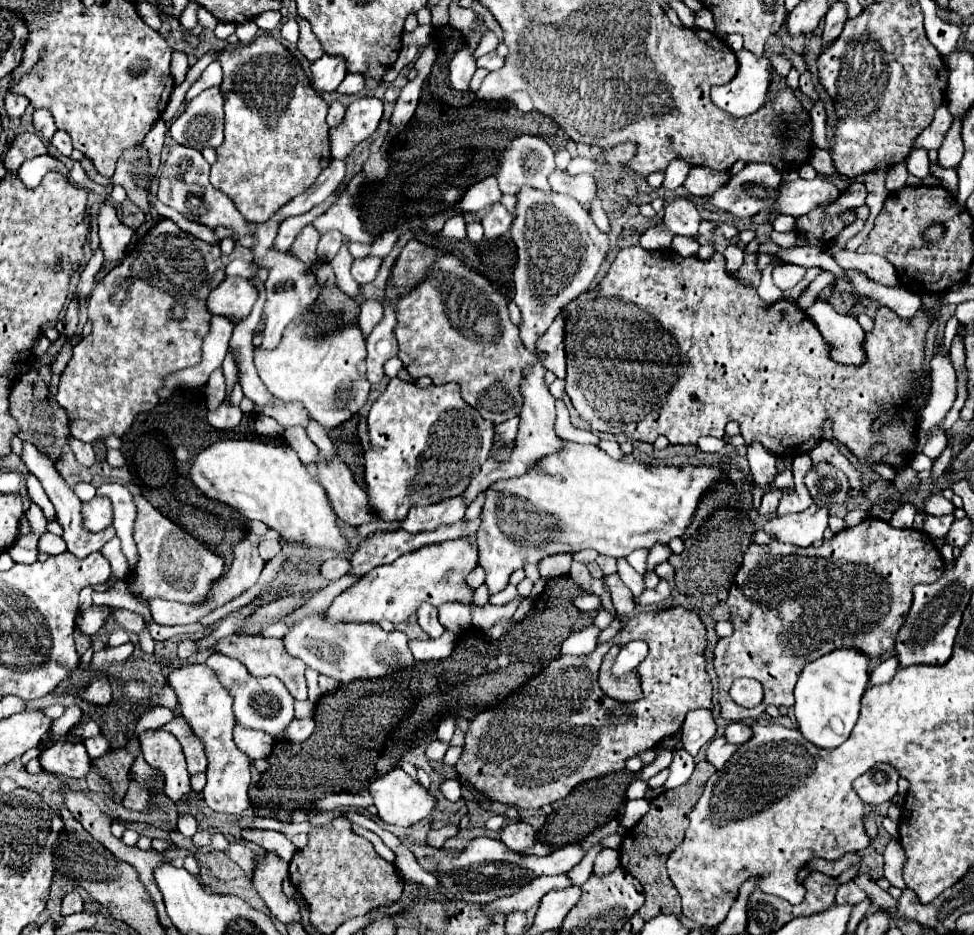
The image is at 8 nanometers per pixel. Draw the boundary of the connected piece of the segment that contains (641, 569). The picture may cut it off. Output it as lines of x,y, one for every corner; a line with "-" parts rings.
641,549
641,551
633,551
629,557
627,557
627,563
637,571
637,573
645,573
645,563
647,563
647,555
649,551

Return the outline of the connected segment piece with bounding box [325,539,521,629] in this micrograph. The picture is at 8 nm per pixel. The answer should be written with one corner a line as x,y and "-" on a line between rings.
453,539
453,541
435,543
435,545
425,545
417,551
401,555
389,565
381,565
369,571
361,581
357,581
353,587
349,587
339,597
335,597
333,605
325,611
325,615
329,615
329,619
333,621
379,623
381,619
389,619
391,623
401,623
401,621
407,621
417,611
417,603
431,603
439,607
441,603
459,601
459,603
469,603
473,611
475,627
491,629
497,621
505,619
505,615
515,613
521,597
501,607
491,607
491,605
475,607
471,603
473,591
465,587
465,577
477,567
477,563
479,563
479,551
477,551
475,541

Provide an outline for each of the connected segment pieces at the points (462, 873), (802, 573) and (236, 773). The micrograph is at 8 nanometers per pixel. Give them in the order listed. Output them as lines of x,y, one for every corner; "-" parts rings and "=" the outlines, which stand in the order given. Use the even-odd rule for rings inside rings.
479,837
467,845
465,851
445,851
445,849
431,849
427,845
409,845
411,853
419,859
421,867
439,877
439,883
445,885
457,899
465,899
469,903
491,903
499,897
513,895
519,891
529,879
539,875
559,875
571,871
581,859
583,851
575,845
565,845
555,849
545,857
523,857
511,849
507,849
501,841
493,841
487,837
=
867,517
859,525
839,531
819,547
795,547
779,541
771,541
767,545
749,545
735,575
735,587
727,597
735,631
733,635
719,639
713,651
713,663
719,677
721,717
745,721
759,717
769,705
791,707
793,687
803,667
829,651
857,649
871,659
883,655
893,647
895,635
911,609
913,587
923,581
935,583
943,571
945,563
941,553
925,531
895,529
877,517
-
739,677
753,677
763,685
765,697
757,707
745,709
729,697
729,687
=
193,663
185,667
177,667
169,673
169,683
175,689
177,699
183,707
183,717
193,727
195,735
203,739
205,753
209,759
207,767
207,785
203,789
205,803
209,809
229,815
241,815
249,805
249,785
251,785
251,759
237,749
233,743
233,697
221,685
215,671
211,671
205,663

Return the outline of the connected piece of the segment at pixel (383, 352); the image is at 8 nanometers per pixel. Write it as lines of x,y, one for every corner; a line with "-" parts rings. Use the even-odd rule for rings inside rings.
385,301
385,319
367,337
367,379
371,383
381,383
383,363
397,355
397,341
393,339
395,311
391,301

